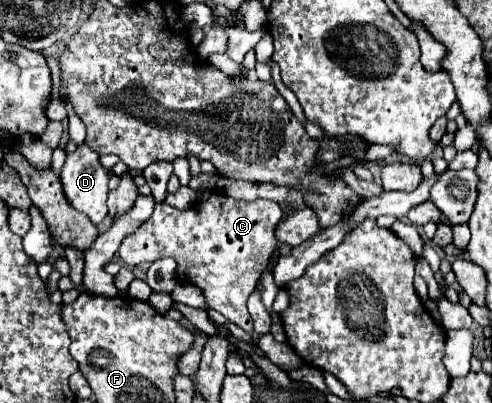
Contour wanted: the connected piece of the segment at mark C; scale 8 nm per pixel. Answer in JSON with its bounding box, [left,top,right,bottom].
[119,192,283,336]

